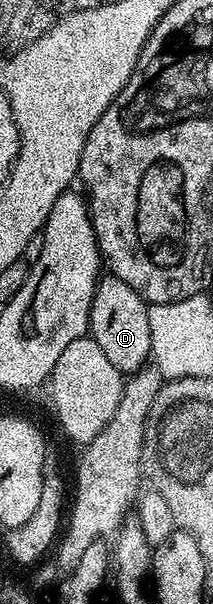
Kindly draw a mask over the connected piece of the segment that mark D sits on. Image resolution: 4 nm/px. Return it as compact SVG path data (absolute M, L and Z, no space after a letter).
M104 275L97 281L96 294L92 300L90 319L88 320L90 336L93 341L98 343L98 347L102 347L102 355L106 355L106 359L110 359L110 363L114 363L114 367L122 375L136 373L144 365L149 364L152 356L152 349L148 308L148 302L144 301L134 291L134 287L122 283L122 279L118 279L111 275Z

